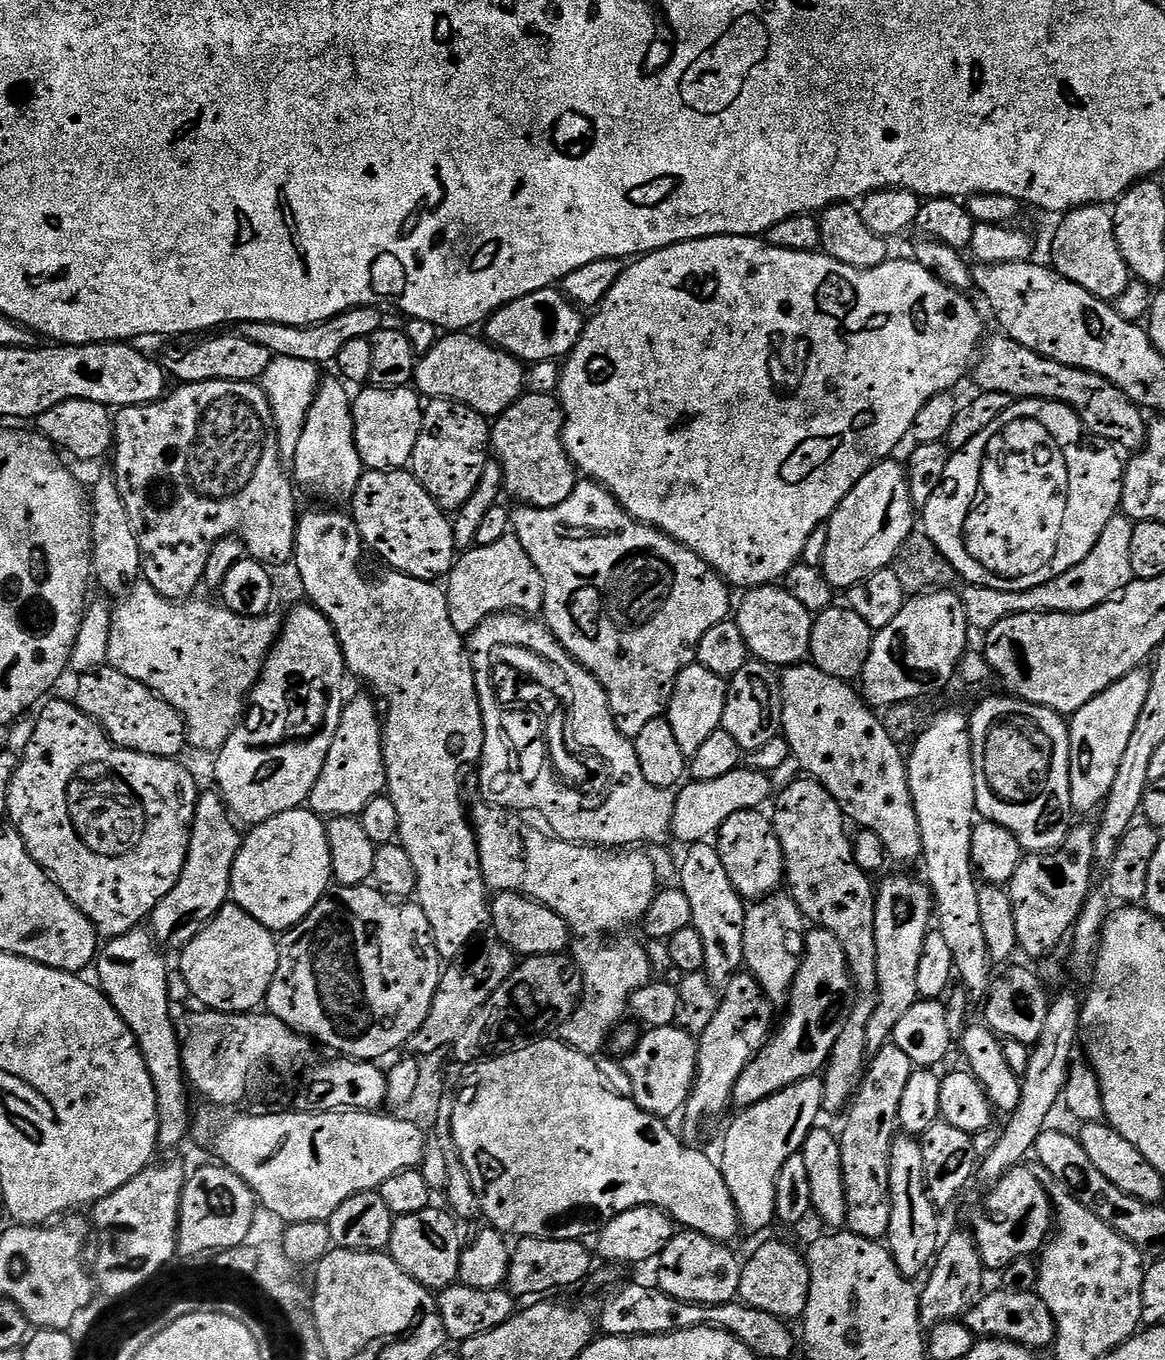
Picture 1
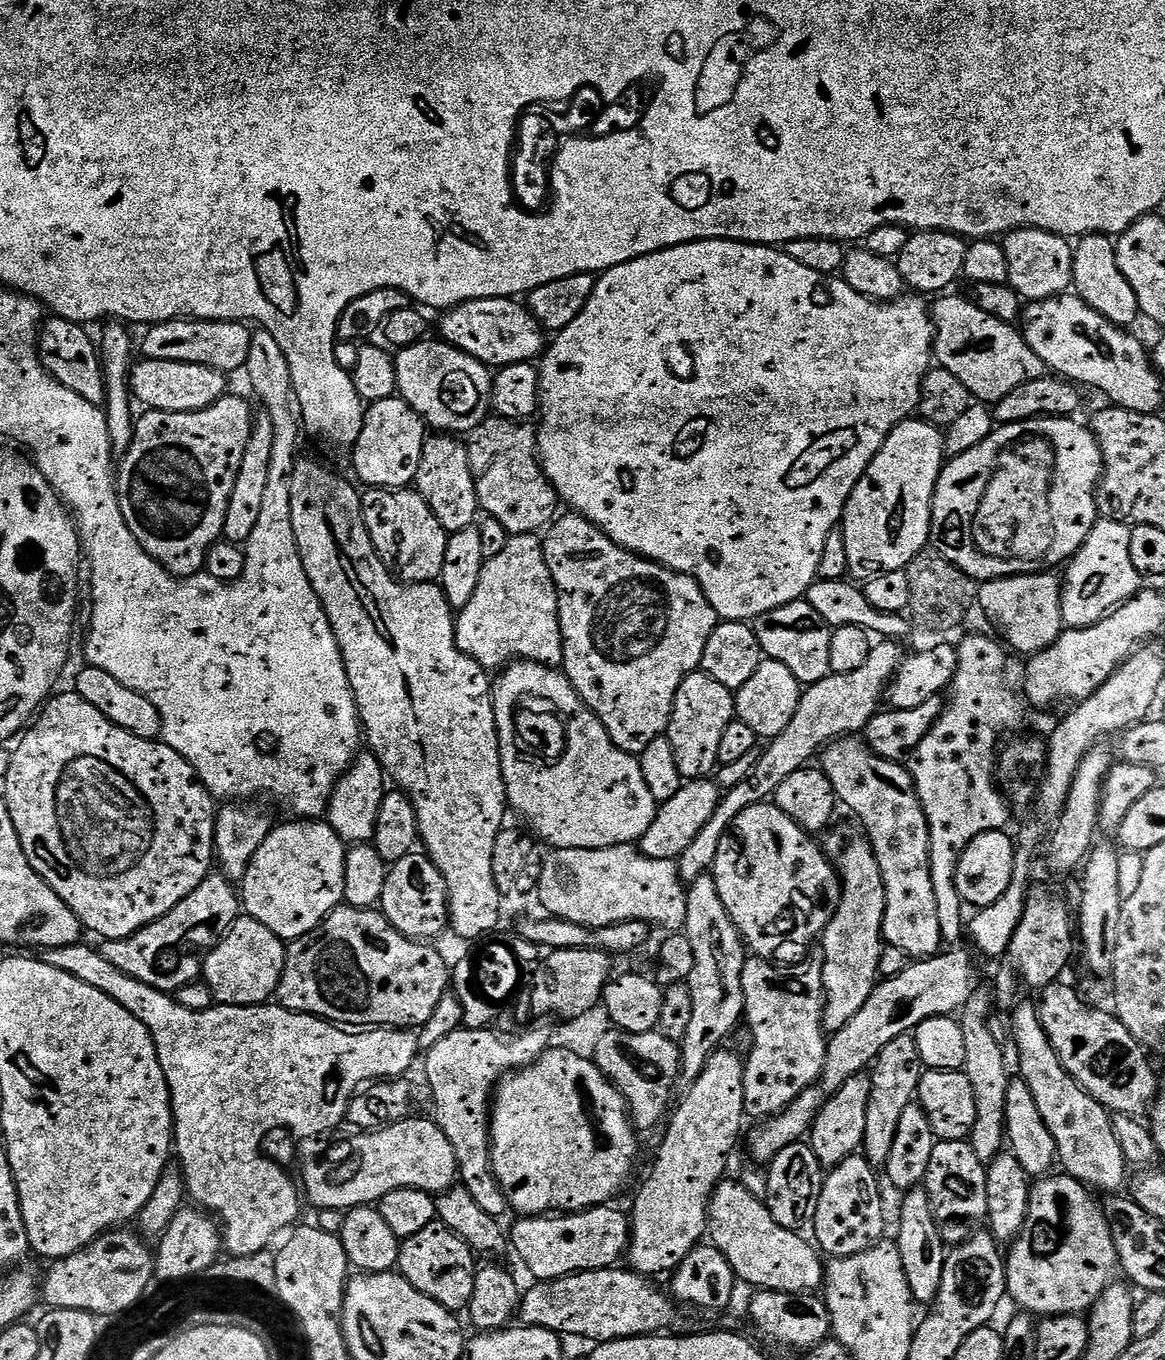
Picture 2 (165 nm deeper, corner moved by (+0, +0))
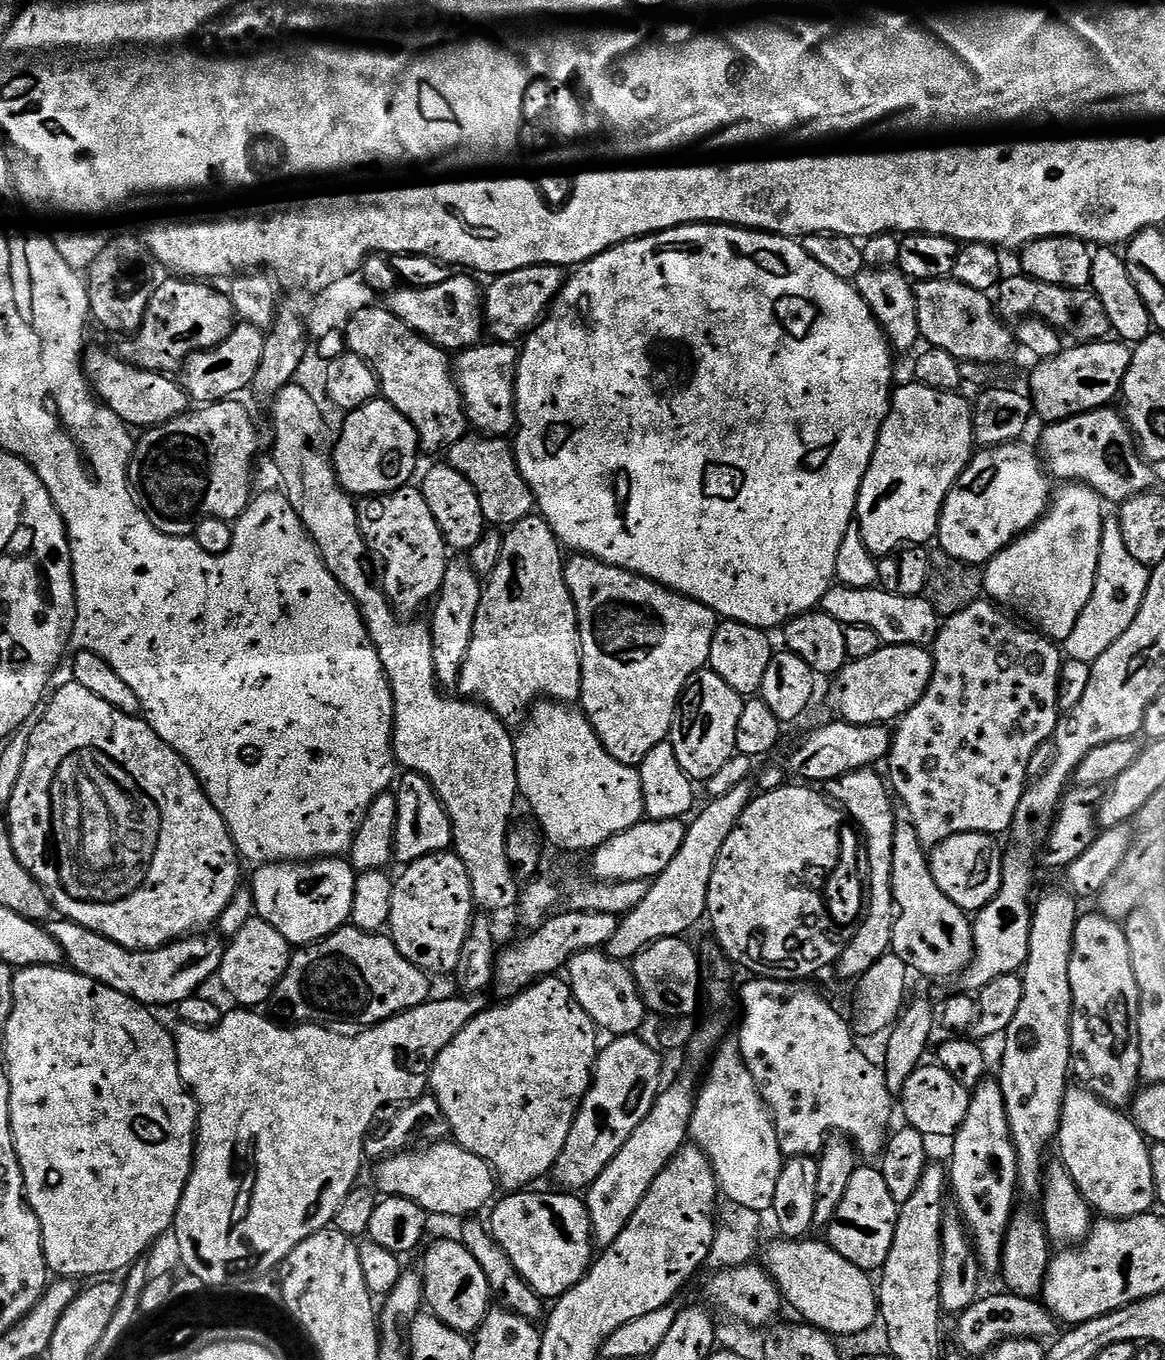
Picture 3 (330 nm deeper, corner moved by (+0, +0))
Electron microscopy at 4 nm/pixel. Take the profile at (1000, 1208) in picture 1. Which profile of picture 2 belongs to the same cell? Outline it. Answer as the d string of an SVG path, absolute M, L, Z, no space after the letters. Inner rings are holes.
M1049 1174L1035 1181L1028 1197L1026 1222L1020 1235L1011 1241L1009 1248L1012 1249L1007 1249L1004 1265L1010 1300L1036 1318L1087 1313L1096 1299L1117 1279L1120 1262L1101 1201L1096 1201L1092 1197L1095 1195L1073 1176L1056 1175Z

